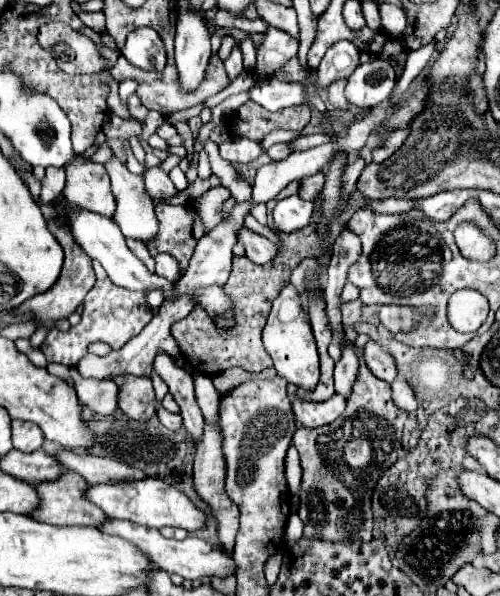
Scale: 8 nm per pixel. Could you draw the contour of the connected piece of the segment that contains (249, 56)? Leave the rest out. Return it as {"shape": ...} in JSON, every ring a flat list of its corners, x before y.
{"shape":[[244,38,240,44,240,48,243,56,243,64,246,66,246,70,252,70,254,64,256,64,256,50,254,50,252,40]]}

